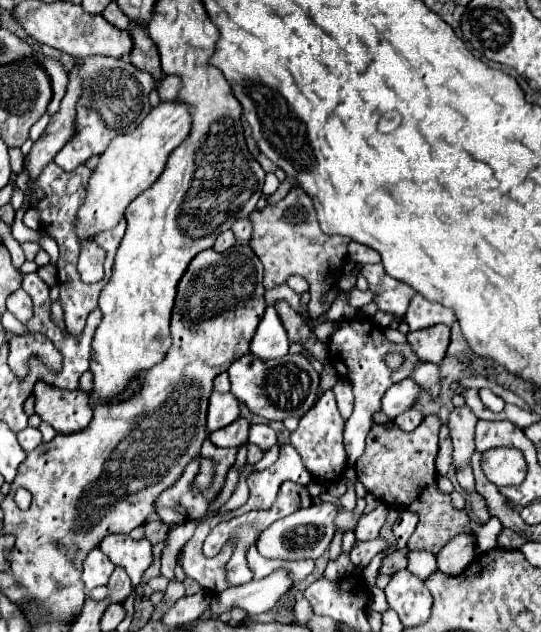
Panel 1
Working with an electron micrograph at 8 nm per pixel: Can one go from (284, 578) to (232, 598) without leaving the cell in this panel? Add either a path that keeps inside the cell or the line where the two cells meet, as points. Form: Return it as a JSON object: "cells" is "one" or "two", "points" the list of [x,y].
{"cells":"one","points":[[258,586]]}

